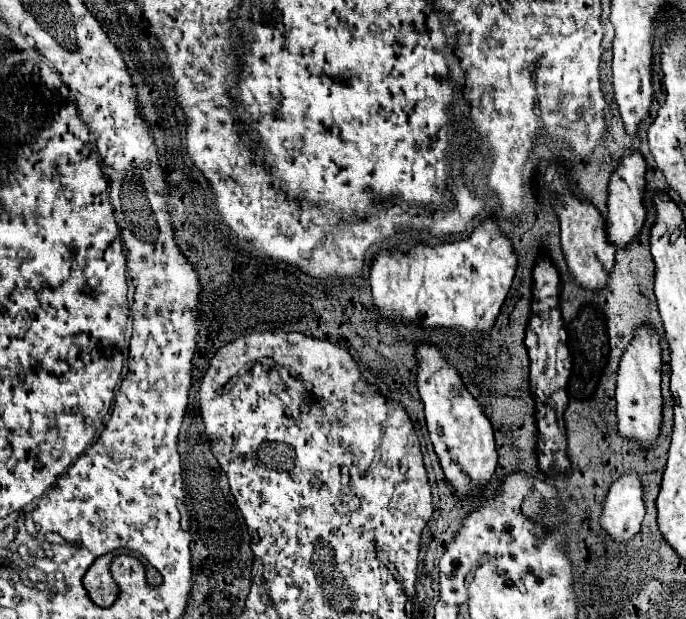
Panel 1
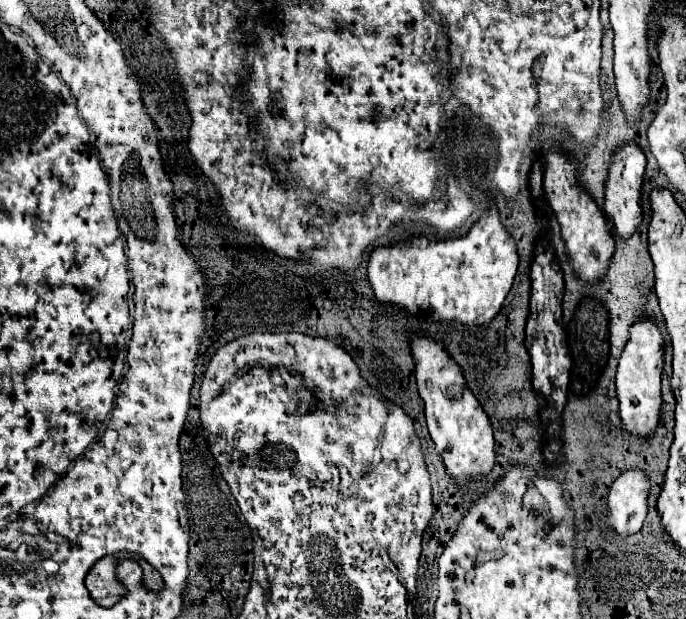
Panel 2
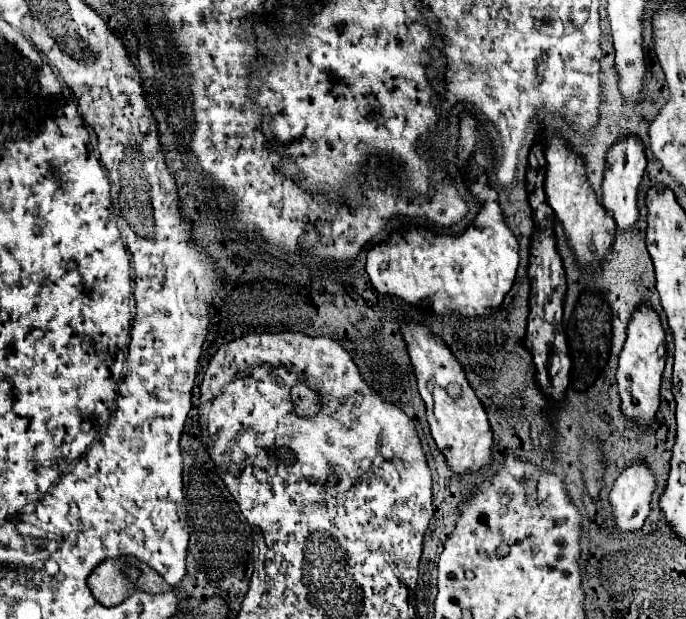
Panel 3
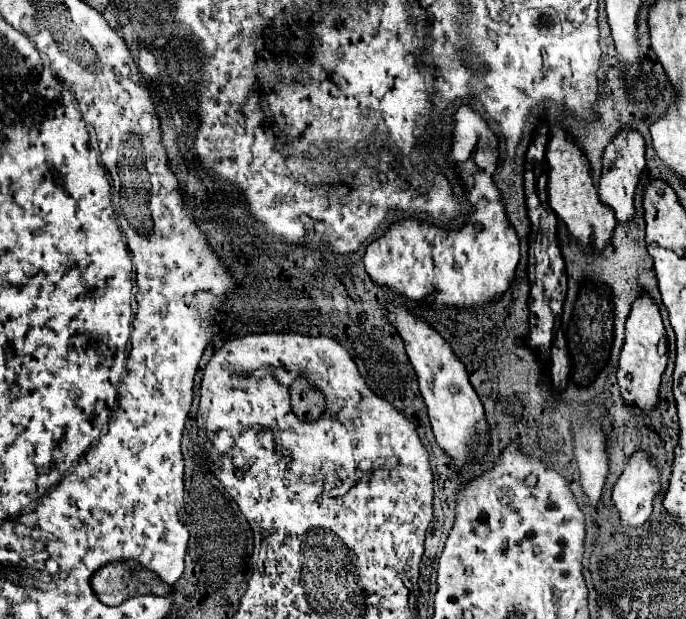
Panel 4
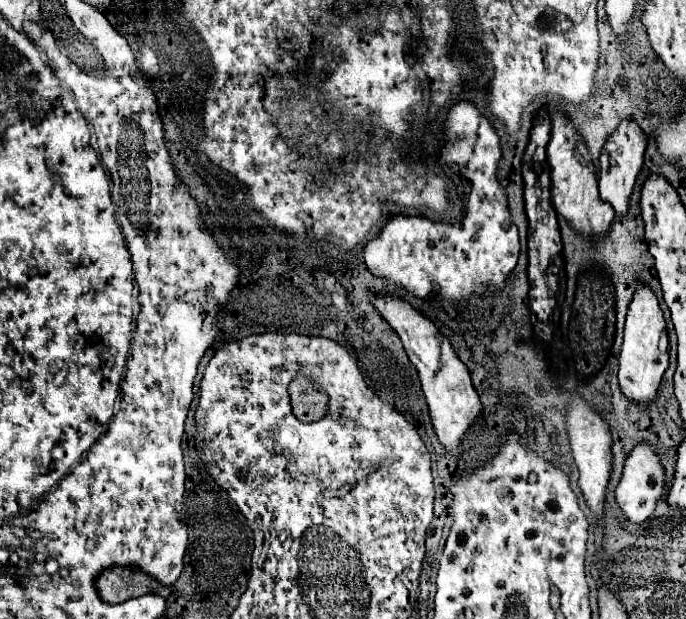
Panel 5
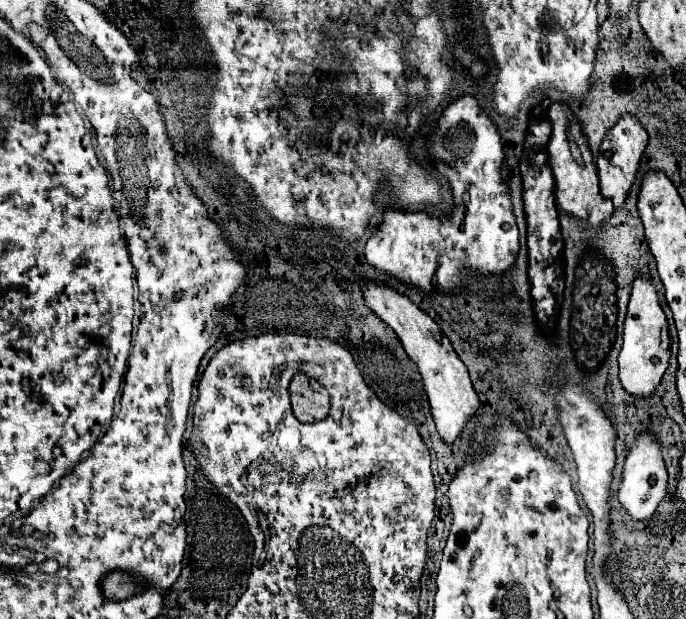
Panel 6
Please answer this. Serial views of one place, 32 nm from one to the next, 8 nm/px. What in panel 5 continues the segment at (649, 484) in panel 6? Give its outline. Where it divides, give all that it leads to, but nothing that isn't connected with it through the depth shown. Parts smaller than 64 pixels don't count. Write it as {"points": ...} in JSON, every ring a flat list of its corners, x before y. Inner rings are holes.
{"points":[[638,444,624,466,624,474,616,486,616,502,620,506,620,510,624,512,624,518,632,524,642,524,644,520,648,520,654,512,656,500,662,496,664,492,664,470,660,466,660,460,656,456,656,452,652,450,652,446,648,444]]}

